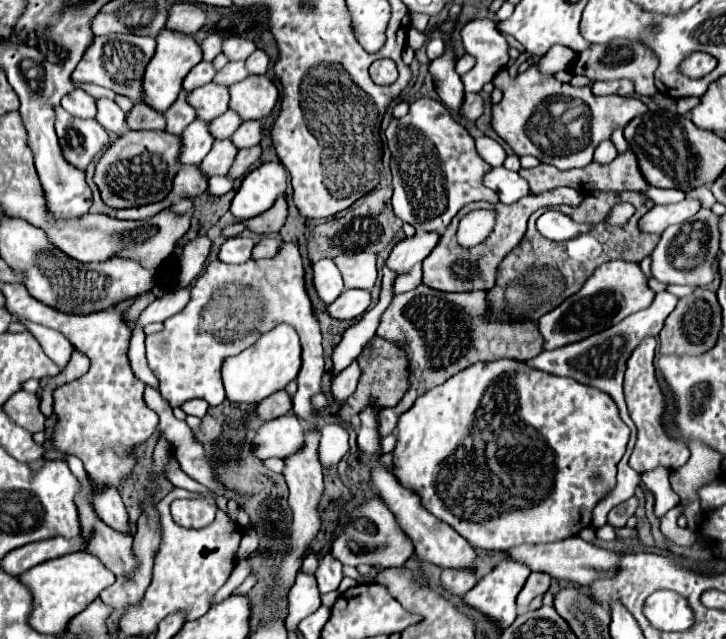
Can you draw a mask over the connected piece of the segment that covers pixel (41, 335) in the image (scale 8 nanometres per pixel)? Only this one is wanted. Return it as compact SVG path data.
M18 317L16 321L22 323L22 325L26 325L26 329L42 343L44 353L46 353L52 361L56 361L56 363L60 365L60 369L66 367L66 363L68 363L68 359L70 359L70 355L72 355L72 345L70 345L70 341L68 341L62 333L58 333L58 331L54 331L54 329L50 329L50 327L32 323L32 321L28 321L28 319L20 319L20 317Z

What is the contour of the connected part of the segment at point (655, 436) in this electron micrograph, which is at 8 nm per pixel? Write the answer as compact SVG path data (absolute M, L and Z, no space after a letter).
M654 337L642 339L640 345L634 349L634 353L628 359L628 369L626 369L626 377L624 377L626 403L630 409L630 417L634 419L636 427L638 427L638 441L636 441L636 447L630 455L630 467L636 469L638 473L652 471L660 465L670 471L670 469L682 467L688 461L688 447L682 441L672 439L666 433L664 423L662 423L666 407L664 407L664 395L662 395L660 383L656 379L654 351L656 351L656 339Z

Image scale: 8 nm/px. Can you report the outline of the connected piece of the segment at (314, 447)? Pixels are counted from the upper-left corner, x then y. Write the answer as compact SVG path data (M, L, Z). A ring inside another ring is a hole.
M306 429L304 431L304 445L284 457L284 471L282 475L286 477L286 483L288 483L288 489L290 489L290 497L288 497L288 503L290 503L290 509L294 513L294 519L292 519L292 529L290 529L290 539L292 539L292 553L286 555L282 567L280 567L280 575L282 575L282 583L278 585L280 591L286 591L292 587L294 583L294 577L296 573L300 571L302 567L302 555L308 547L308 543L316 537L316 533L320 531L320 515L318 515L318 501L320 501L320 495L322 495L322 465L318 461L318 441L320 441L320 433L316 433L314 429Z

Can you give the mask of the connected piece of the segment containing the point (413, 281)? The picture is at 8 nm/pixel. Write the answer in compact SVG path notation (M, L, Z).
M416 263L408 273L402 273L394 279L392 283L392 293L404 293L404 291L410 291L410 289L416 289L418 285L422 283L422 265Z

